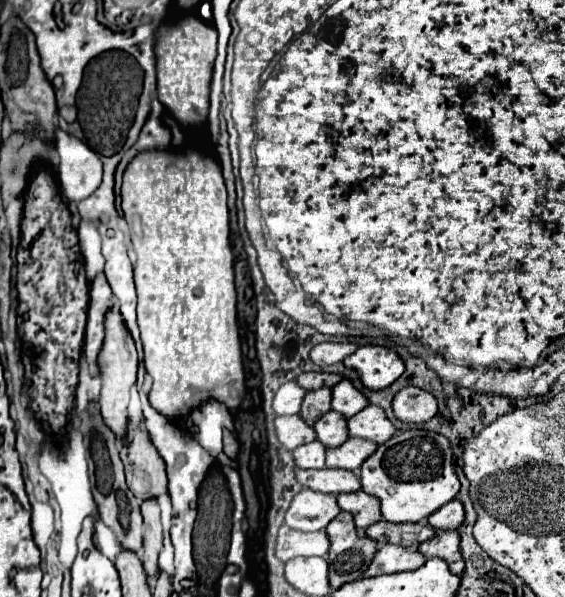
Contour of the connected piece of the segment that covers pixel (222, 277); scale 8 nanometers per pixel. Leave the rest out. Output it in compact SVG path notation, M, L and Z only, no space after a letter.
M186 150L186 152L142 152L138 154L124 172L122 182L122 210L132 234L132 248L136 252L136 266L134 266L134 282L138 292L138 326L144 344L144 364L146 372L152 376L154 384L148 394L150 406L166 416L170 422L180 422L182 416L190 414L192 410L200 408L206 400L218 400L228 408L230 414L236 414L244 396L244 366L242 366L242 350L240 350L240 332L238 332L238 318L236 318L236 286L234 286L234 252L230 246L230 220L228 220L228 206L226 206L226 186L222 178L220 164L200 152Z

